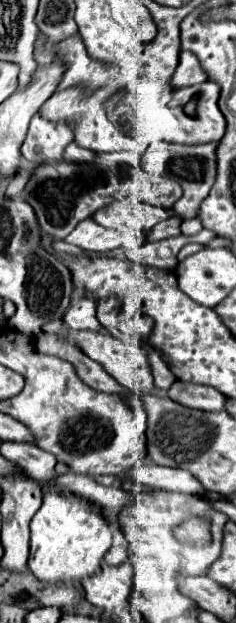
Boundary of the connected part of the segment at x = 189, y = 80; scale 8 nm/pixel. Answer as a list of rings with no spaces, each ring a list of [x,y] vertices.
[[[192,52],[180,54],[180,64],[172,76],[172,86],[192,86],[208,80],[206,72],[202,70],[198,58]]]

